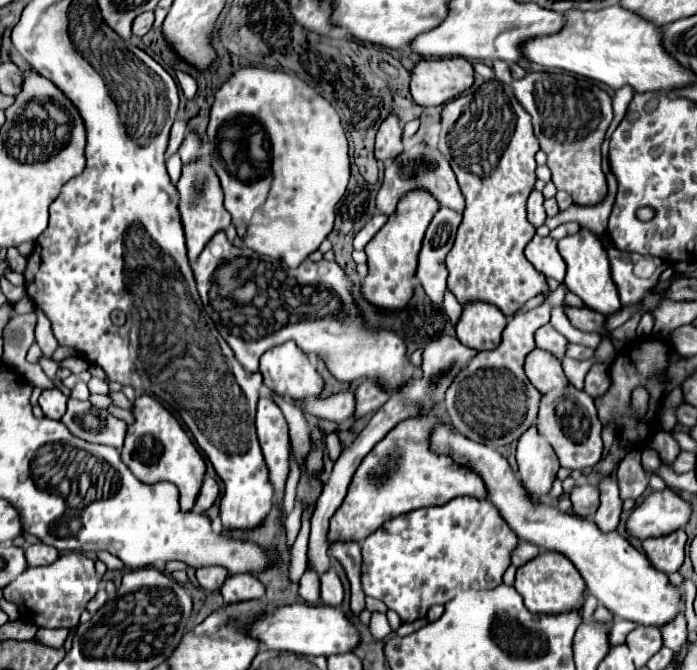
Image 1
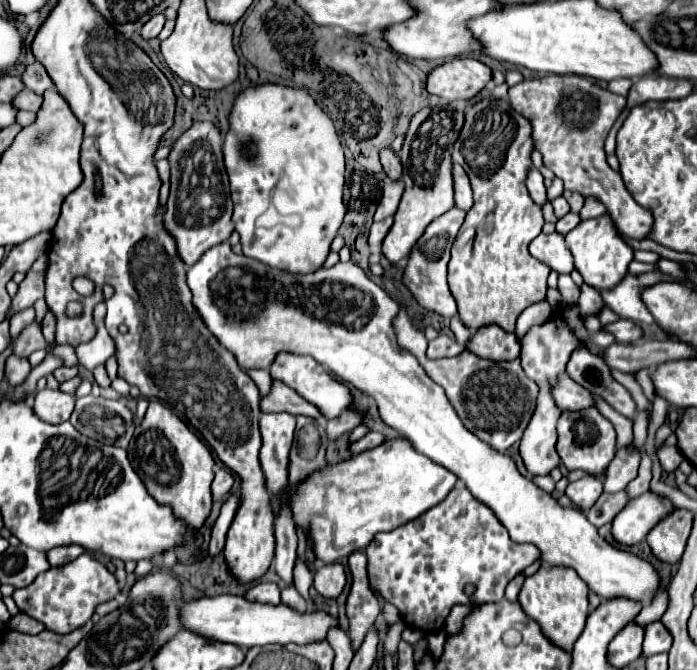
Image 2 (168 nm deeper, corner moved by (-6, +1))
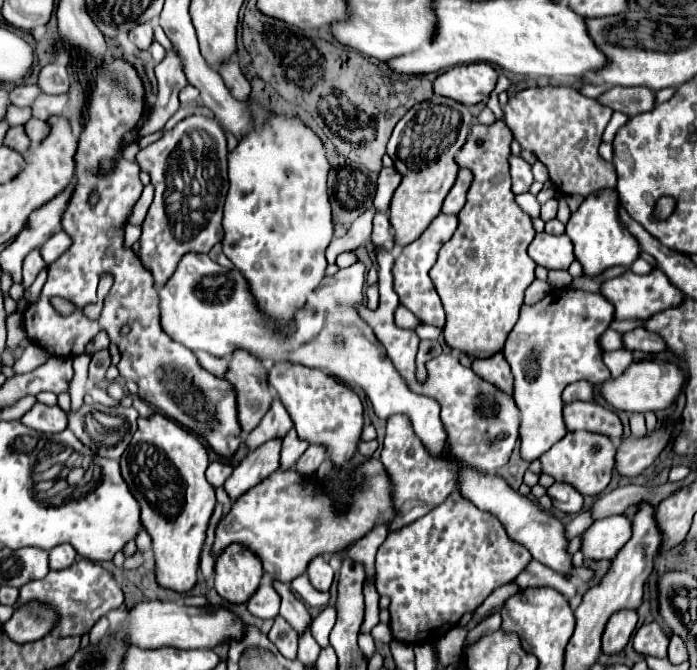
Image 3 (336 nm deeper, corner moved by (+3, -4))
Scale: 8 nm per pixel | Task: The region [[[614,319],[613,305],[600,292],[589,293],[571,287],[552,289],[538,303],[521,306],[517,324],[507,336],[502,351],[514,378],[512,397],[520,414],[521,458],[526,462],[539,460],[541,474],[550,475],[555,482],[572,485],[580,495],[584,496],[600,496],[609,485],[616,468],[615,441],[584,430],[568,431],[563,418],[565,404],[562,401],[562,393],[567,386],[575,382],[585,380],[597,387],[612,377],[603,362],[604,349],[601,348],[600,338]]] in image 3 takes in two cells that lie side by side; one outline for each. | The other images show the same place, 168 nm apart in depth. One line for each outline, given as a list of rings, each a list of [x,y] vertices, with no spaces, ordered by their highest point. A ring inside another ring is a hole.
[[[571,287],[552,289],[538,303],[521,306],[517,324],[507,336],[502,352],[511,367],[514,378],[512,397],[516,408],[519,409],[520,453],[521,458],[526,462],[538,460],[567,434],[568,430],[563,418],[565,404],[562,401],[562,393],[567,386],[585,380],[597,387],[612,377],[603,362],[604,349],[601,348],[600,338],[614,319],[614,307],[602,293],[589,293],[589,291],[580,291]]]
[[[584,430],[568,431],[563,439],[550,447],[538,460],[541,462],[541,474],[550,475],[555,482],[572,485],[580,495],[600,496],[609,485],[616,468],[615,441]]]

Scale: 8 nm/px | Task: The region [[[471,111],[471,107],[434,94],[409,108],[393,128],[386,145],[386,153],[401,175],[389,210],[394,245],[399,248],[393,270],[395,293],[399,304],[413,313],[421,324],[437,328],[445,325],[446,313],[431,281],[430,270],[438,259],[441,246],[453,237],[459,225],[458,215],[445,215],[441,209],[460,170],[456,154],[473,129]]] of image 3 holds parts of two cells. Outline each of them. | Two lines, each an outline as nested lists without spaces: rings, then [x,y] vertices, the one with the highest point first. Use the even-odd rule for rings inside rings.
[[[434,94],[430,99],[410,107],[393,128],[386,153],[392,159],[394,169],[401,175],[389,210],[395,247],[402,249],[419,239],[429,223],[441,213],[443,200],[453,188],[460,170],[456,154],[465,145],[473,129],[471,111],[471,107]]]
[[[439,213],[419,236],[419,239],[399,249],[393,270],[395,293],[398,295],[399,304],[413,313],[421,324],[433,325],[437,328],[443,328],[445,325],[446,313],[442,307],[441,298],[431,281],[430,270],[438,259],[441,246],[453,237],[458,225],[458,215]]]

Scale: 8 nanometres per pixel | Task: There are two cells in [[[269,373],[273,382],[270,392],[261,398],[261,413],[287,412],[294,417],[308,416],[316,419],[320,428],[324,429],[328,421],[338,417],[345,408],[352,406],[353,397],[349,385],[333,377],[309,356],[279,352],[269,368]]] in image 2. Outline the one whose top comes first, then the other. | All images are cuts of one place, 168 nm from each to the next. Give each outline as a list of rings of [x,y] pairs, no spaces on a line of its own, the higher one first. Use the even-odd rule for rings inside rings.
[[[284,351],[279,352],[269,368],[269,373],[272,380],[283,382],[283,384],[298,392],[302,398],[316,405],[317,409],[320,409],[320,412],[328,421],[338,417],[345,408],[352,406],[353,397],[351,396],[349,385],[333,377],[331,373],[325,371],[322,365],[309,356]]]
[[[273,380],[267,396],[261,398],[261,413],[263,412],[287,412],[287,414],[293,414],[294,417],[308,416],[316,419],[322,429],[327,426],[328,422],[316,405],[308,402],[298,392],[277,380]]]

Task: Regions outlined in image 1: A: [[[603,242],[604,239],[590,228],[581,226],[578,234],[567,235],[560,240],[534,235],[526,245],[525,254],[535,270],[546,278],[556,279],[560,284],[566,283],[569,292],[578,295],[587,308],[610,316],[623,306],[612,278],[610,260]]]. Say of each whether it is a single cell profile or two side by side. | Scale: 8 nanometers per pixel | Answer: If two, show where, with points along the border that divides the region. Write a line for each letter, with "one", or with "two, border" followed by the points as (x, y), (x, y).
A: two, border (557, 240), (557, 251), (566, 266), (563, 282)

